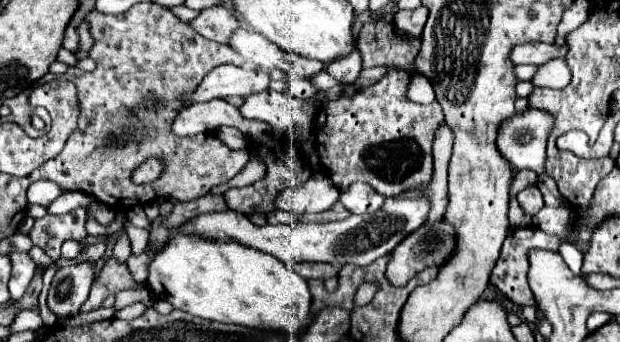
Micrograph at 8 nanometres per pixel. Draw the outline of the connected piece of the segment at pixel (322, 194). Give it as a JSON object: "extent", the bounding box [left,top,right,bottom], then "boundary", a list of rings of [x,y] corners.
{"extent":[277,176,339,214],"boundary":[[[311,176],[299,188],[289,188],[281,192],[277,198],[277,208],[289,210],[291,214],[305,214],[305,212],[325,212],[339,200],[337,186],[329,180],[329,176]]]}

